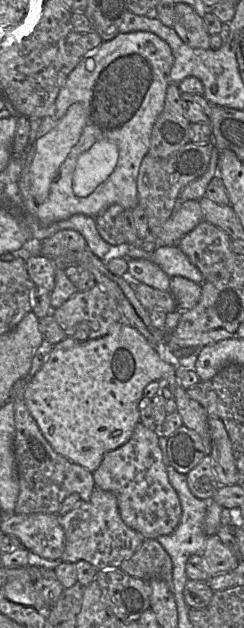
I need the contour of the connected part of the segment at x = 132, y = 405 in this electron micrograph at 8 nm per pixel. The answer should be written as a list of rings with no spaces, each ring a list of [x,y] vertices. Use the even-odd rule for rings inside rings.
[[[113,324],[107,335],[87,341],[65,338],[55,344],[47,362],[32,377],[24,391],[24,401],[45,439],[54,451],[69,461],[93,473],[98,469],[104,456],[131,438],[140,421],[139,402],[144,388],[152,381],[159,381],[160,389],[167,387],[172,392],[181,415],[183,426],[196,432],[205,453],[211,453],[211,437],[208,428],[208,413],[195,400],[187,395],[176,378],[177,358],[161,358],[148,341],[133,327],[127,324]]]

